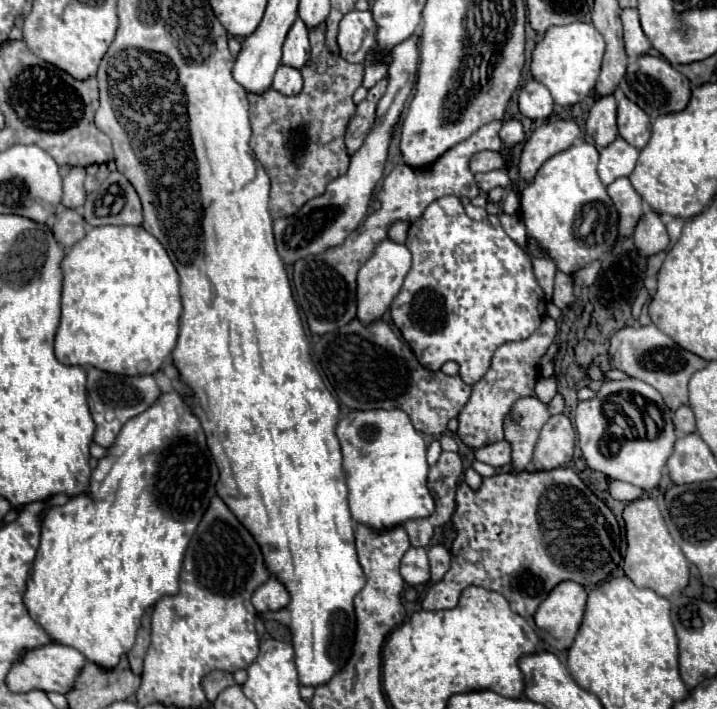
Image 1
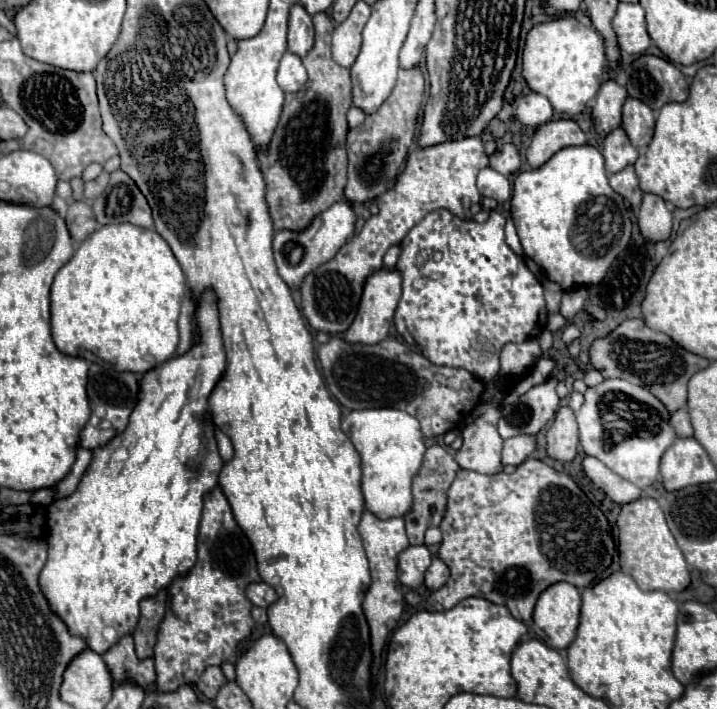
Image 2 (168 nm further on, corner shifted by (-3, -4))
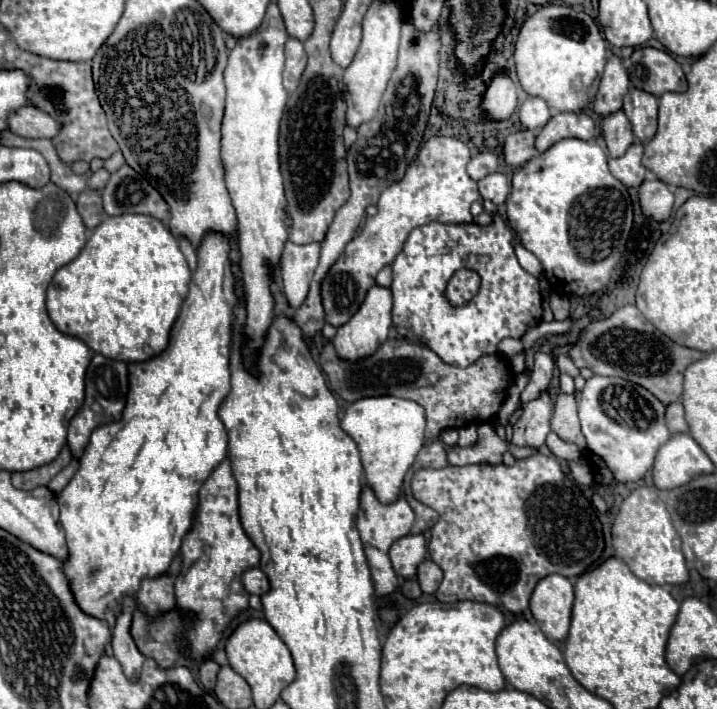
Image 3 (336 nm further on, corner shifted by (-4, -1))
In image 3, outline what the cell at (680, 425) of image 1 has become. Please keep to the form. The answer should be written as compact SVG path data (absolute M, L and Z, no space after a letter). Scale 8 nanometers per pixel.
M674 402L674 404L668 404L666 408L666 426L672 434L678 434L678 432L688 432L688 424L684 420L684 408L682 408L682 402Z

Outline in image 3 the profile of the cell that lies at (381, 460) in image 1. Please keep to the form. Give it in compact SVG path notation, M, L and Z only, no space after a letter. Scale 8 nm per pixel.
M372 396L352 402L342 418L342 430L356 442L366 472L366 484L372 486L380 502L392 502L400 494L402 478L412 466L420 446L424 444L426 414L424 408L406 398Z

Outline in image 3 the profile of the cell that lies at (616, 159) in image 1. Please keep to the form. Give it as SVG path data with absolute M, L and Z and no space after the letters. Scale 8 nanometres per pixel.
M622 110L604 116L602 132L610 156L624 154L624 150L628 150L628 146L634 142L630 122L628 122L628 118L626 118L626 114Z

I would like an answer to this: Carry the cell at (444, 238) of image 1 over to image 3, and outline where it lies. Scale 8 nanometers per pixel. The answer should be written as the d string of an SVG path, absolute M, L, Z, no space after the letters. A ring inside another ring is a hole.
M500 216L490 226L430 222L414 228L392 264L392 324L397 332L411 342L426 342L454 366L470 366L480 356L498 352L502 338L522 338L542 318L542 296L538 280L518 264L512 242L514 234ZM460 268L476 270L482 284L472 302L456 308L446 300L444 288Z

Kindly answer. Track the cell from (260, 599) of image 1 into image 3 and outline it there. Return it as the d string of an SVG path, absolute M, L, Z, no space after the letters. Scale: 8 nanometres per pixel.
M260 568L246 570L242 574L242 584L250 594L256 594L256 596L264 596L270 590L270 582L268 582L268 578L264 576L264 572Z

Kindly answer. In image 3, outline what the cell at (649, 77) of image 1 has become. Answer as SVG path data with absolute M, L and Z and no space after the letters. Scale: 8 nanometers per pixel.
M636 48L630 62L630 82L644 92L662 96L664 92L684 92L688 88L680 64L664 50Z

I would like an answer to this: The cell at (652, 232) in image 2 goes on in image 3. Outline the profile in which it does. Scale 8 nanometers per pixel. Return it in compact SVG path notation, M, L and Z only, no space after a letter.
M658 178L644 180L638 188L638 196L640 196L640 206L646 216L650 216L658 222L662 222L670 216L674 196L672 196L668 184L664 184L662 180L658 180Z

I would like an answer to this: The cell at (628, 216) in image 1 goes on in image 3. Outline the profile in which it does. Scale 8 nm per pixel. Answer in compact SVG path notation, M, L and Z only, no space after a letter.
M634 142L626 154L618 156L618 158L610 158L610 172L612 176L616 176L620 182L624 182L624 186L640 186L640 182L644 182L644 178L648 178L648 170L642 166L642 144Z

